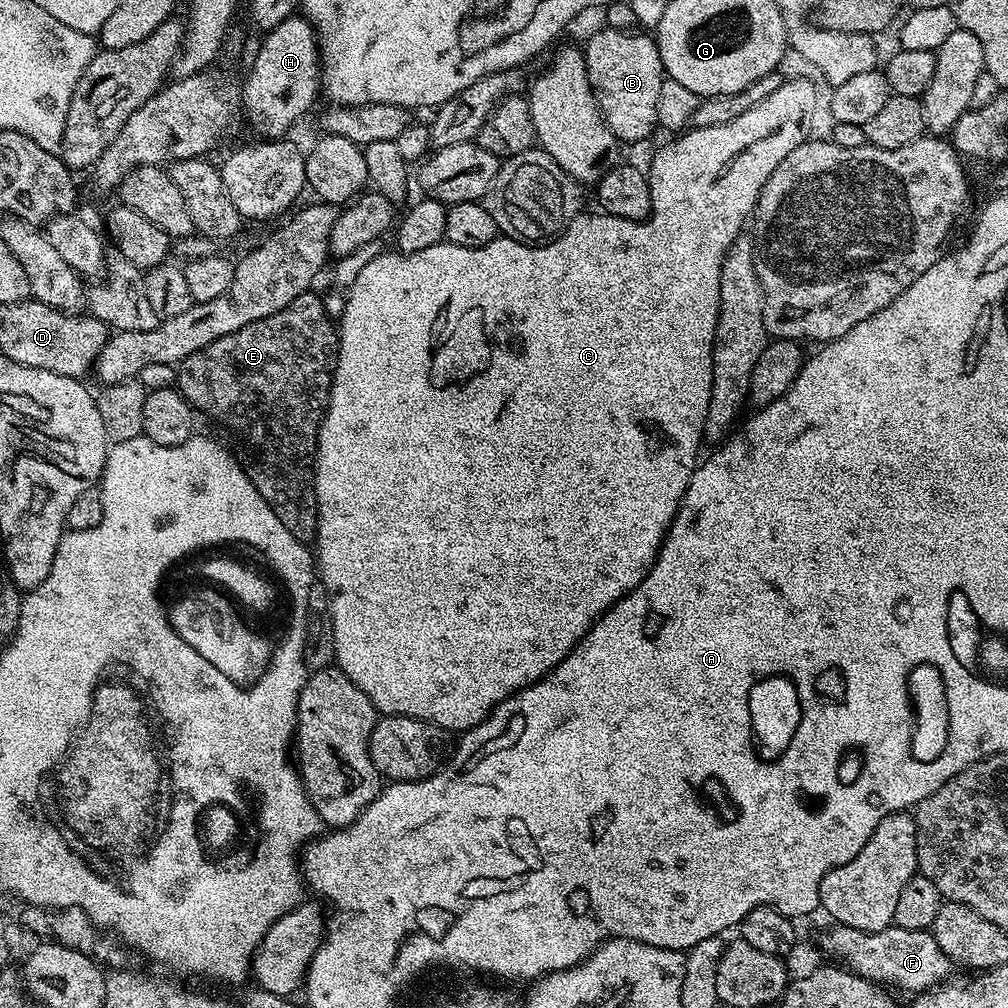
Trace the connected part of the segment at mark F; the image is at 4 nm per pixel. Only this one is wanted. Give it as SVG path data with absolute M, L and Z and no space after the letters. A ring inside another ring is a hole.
M836 924L821 938L820 944L857 976L881 986L901 988L904 992L912 992L911 994L927 992L928 989L945 983L954 971L952 960L942 950L942 946L934 942L931 931L902 930L893 926L884 928L881 932L863 932L845 924Z

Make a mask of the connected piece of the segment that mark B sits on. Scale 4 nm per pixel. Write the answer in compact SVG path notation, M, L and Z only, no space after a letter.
M607 26L601 29L582 48L596 104L617 140L644 140L658 128L658 93L666 78L660 51L655 39L643 31L623 32Z

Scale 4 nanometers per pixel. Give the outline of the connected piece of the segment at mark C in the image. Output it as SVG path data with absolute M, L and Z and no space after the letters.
M785 79L778 86L778 90L774 90L774 94L762 98L758 106L753 106L751 110L746 110L746 114L734 118L734 122L726 122L723 126L689 127L679 138L672 138L669 144L662 145L653 154L652 165L647 165L648 185L652 187L652 215L647 220L605 216L593 210L589 216L581 214L573 218L564 232L543 246L521 244L519 240L512 240L509 236L501 234L494 242L486 242L486 246L477 248L441 242L434 246L426 246L423 252L391 250L392 252L384 252L381 256L366 261L357 270L352 285L346 288L344 313L338 318L340 353L336 355L332 388L328 391L328 407L324 410L324 417L320 420L320 429L316 435L316 466L312 469L318 522L314 541L314 564L318 569L319 583L323 584L328 592L334 626L335 663L350 678L350 682L358 685L370 698L370 702L374 702L377 713L425 720L449 733L467 732L468 729L483 722L501 702L509 700L515 692L529 688L531 684L543 680L549 672L556 669L572 653L574 646L592 629L600 615L618 603L623 596L633 592L642 582L642 578L646 578L646 574L654 566L656 555L660 553L660 545L664 543L668 527L674 522L676 511L679 510L682 498L686 494L686 486L701 455L700 444L702 445L704 440L706 410L710 406L712 393L712 347L720 313L720 279L724 255L726 250L730 250L734 238L738 238L745 231L752 209L756 207L760 197L762 186L766 186L766 178L770 178L770 174L778 170L778 162L782 162L782 158L786 158L790 150L798 150L798 146L802 146L805 140L809 139L808 127L812 124L812 115L815 112L815 86L808 80Z

